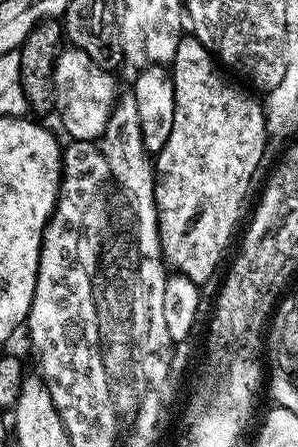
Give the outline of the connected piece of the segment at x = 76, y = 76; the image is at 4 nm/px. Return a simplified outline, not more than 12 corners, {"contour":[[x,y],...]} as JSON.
{"contour":[[79,48],[55,55],[54,95],[71,141],[102,134],[113,71]]}

